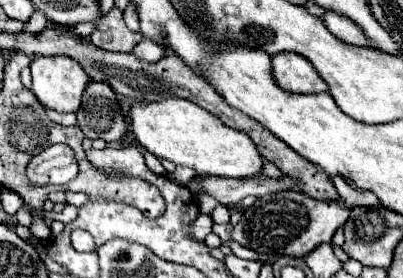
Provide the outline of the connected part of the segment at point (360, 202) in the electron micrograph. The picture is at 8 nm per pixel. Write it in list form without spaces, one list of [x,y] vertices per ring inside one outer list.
[[[333,176],[333,184],[339,192],[339,198],[349,206],[377,206],[379,204],[379,198],[373,194],[373,192],[363,192],[363,190],[355,190],[347,184],[347,180],[343,176]]]

